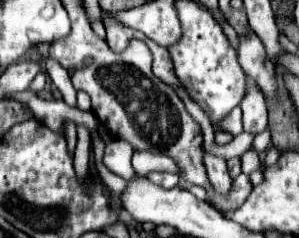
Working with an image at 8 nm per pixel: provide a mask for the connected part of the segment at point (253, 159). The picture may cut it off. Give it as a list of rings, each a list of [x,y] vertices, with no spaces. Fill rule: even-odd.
[[[250,146],[250,150],[246,150],[242,156],[240,156],[240,162],[242,162],[242,172],[244,174],[250,174],[254,170],[260,170],[260,156],[256,154],[254,146]]]

